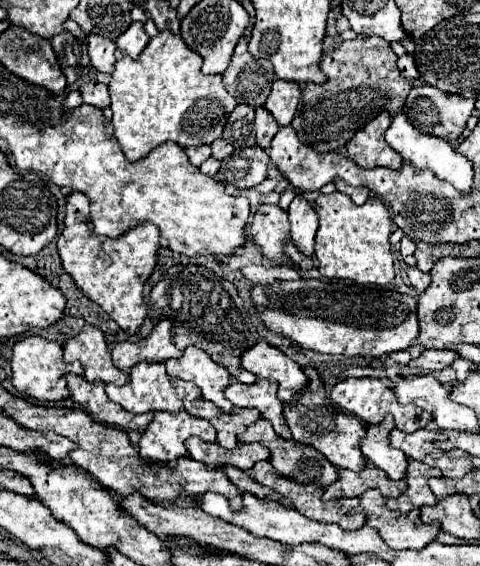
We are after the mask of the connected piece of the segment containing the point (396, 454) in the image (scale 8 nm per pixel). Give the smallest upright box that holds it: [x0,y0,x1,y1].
[361,415,407,479]

